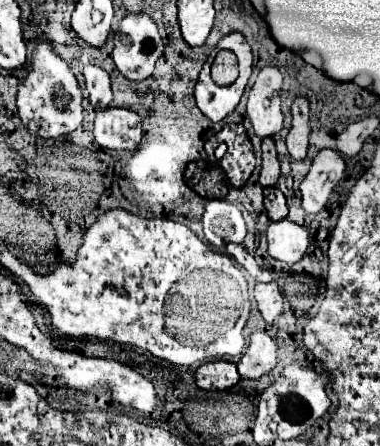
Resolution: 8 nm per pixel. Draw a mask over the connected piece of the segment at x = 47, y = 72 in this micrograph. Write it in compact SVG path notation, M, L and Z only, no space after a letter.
M34 39L30 71L18 87L18 115L28 133L38 137L60 137L72 133L82 123L82 89L68 63L54 51L54 45L44 39Z

